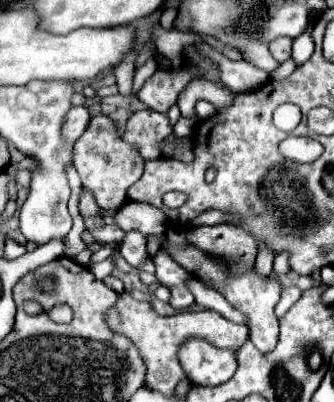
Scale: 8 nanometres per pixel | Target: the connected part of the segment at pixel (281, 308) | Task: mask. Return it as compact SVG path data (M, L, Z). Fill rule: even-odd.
M289 286L289 288L285 288L282 290L281 298L279 300L277 306L275 307L275 315L278 319L280 319L288 310L301 298L301 290L297 288L297 286Z

